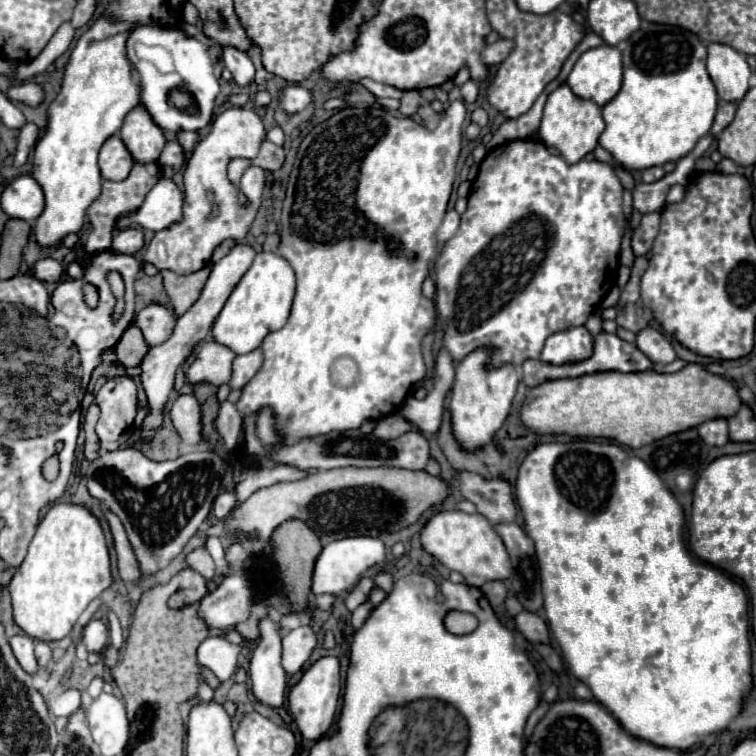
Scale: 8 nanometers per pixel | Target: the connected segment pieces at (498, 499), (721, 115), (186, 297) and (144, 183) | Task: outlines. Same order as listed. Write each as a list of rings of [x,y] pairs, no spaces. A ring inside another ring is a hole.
[[[461,473],[461,493],[465,499],[473,501],[477,511],[493,525],[513,523],[517,517],[517,507],[507,481],[487,481],[475,473]]]
[[[719,101],[719,109],[711,127],[713,135],[719,135],[735,117],[735,109],[737,109],[737,101]]]
[[[211,265],[191,275],[175,275],[173,271],[163,271],[163,285],[165,291],[169,293],[169,299],[177,315],[183,315],[199,299],[209,273],[211,273]]]
[[[135,163],[129,177],[125,181],[103,181],[103,193],[95,199],[95,203],[89,207],[89,219],[91,219],[91,227],[93,227],[93,233],[89,235],[87,243],[85,243],[85,251],[87,253],[99,253],[99,251],[107,251],[111,249],[109,247],[109,233],[111,233],[111,227],[115,225],[117,217],[121,213],[133,213],[141,207],[145,195],[149,193],[149,189],[159,181],[161,173],[159,173],[159,167],[155,163],[149,163],[149,165],[139,165]]]

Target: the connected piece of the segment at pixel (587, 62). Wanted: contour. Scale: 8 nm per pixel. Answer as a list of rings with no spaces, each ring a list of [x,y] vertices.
[[[611,45],[587,49],[567,77],[575,95],[603,107],[621,89],[621,51]]]

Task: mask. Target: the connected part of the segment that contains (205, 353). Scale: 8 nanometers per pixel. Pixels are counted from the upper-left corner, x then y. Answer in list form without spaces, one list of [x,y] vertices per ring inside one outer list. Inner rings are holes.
[[[217,341],[205,343],[199,347],[193,363],[187,371],[189,383],[213,383],[223,385],[231,379],[231,365],[235,361],[237,353],[233,353],[229,347],[219,345]]]

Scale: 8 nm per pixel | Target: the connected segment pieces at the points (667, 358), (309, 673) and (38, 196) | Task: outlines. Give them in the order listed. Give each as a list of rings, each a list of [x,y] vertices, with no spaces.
[[[645,327],[643,331],[637,333],[637,347],[653,363],[673,363],[677,359],[677,355],[675,355],[671,343],[667,341],[667,337],[653,327]]]
[[[321,657],[315,661],[299,679],[297,685],[291,687],[289,691],[289,711],[305,739],[317,741],[333,723],[335,711],[337,711],[337,701],[339,701],[339,659],[337,657]]]
[[[21,175],[13,179],[1,195],[1,209],[13,219],[33,223],[41,215],[43,207],[45,207],[43,191],[31,175]]]

